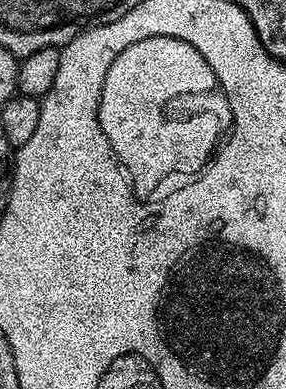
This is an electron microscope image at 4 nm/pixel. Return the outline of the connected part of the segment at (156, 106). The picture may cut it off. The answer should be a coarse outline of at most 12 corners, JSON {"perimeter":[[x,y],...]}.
{"perimeter":[[183,39],[107,67],[99,123],[139,201],[201,175],[231,118]]}

